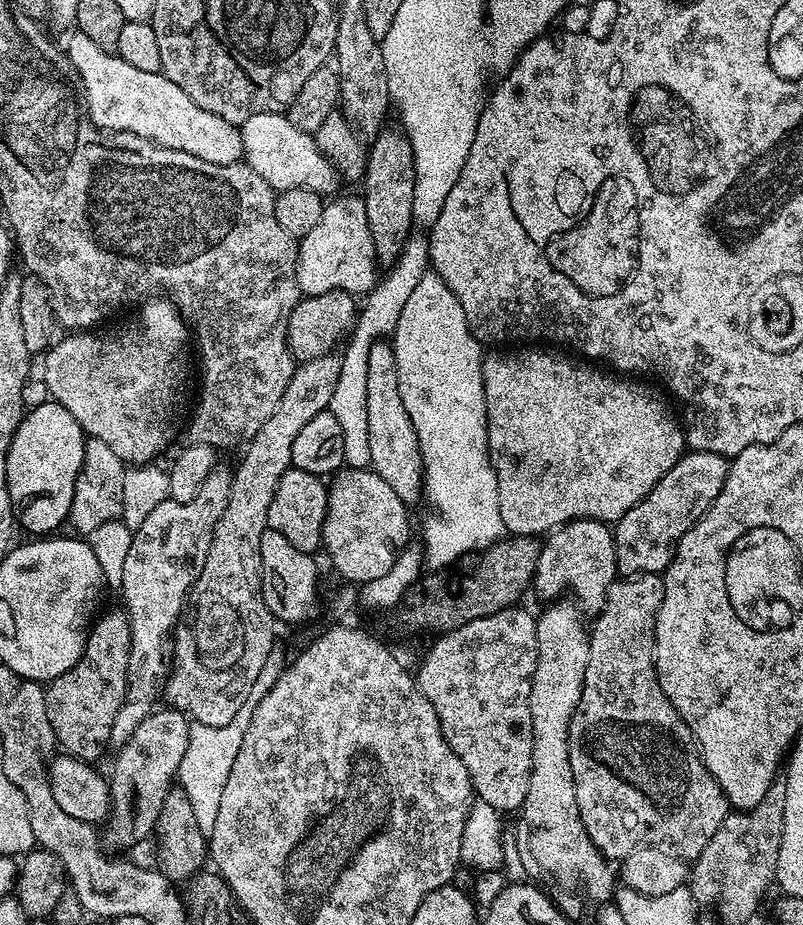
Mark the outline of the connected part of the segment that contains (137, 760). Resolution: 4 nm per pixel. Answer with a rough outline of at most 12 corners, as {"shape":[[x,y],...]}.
{"shape":[[171,706],[119,745],[102,832],[109,849],[151,837],[190,739]]}

